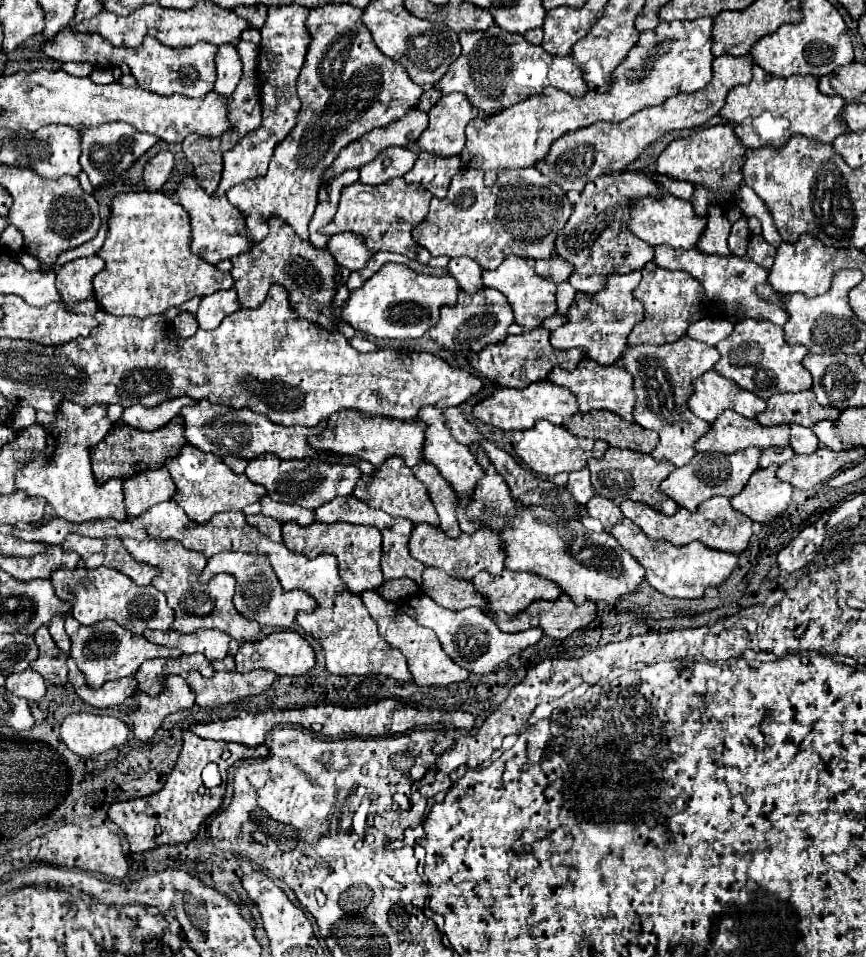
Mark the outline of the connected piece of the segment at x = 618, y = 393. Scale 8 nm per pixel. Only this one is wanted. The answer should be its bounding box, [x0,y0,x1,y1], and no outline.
[548,359,634,421]

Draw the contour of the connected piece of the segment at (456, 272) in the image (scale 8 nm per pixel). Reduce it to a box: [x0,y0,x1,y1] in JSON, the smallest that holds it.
[448,257,482,291]

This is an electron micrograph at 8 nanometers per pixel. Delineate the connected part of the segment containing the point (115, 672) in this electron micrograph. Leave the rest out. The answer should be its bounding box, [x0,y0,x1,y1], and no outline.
[66,617,182,689]

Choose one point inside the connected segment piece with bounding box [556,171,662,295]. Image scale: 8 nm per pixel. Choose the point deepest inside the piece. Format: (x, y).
(595, 240)

